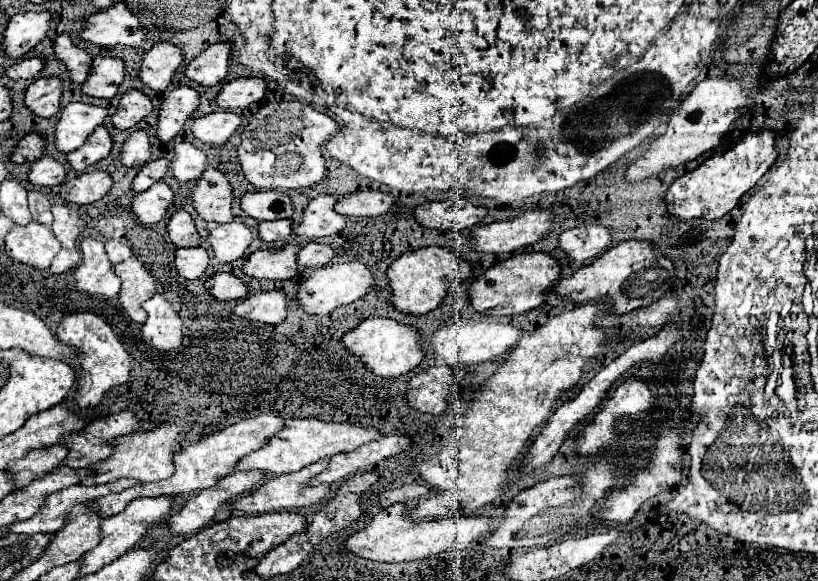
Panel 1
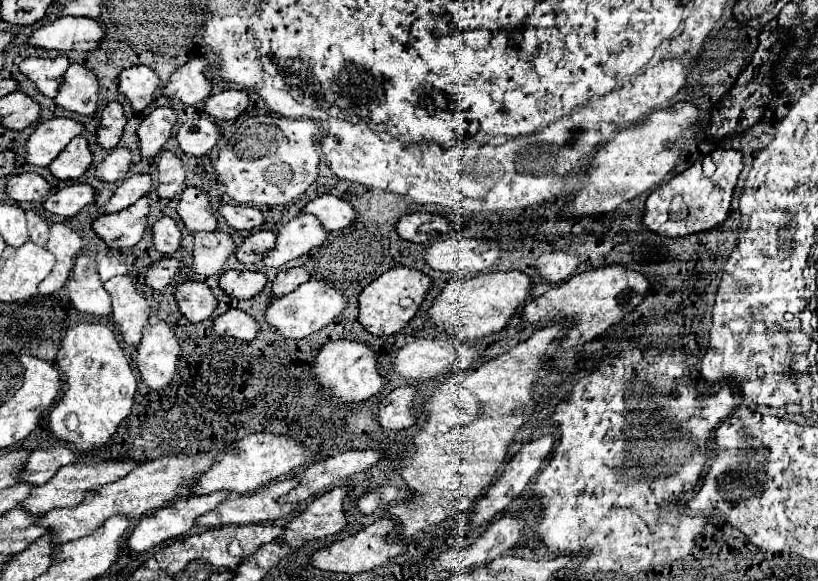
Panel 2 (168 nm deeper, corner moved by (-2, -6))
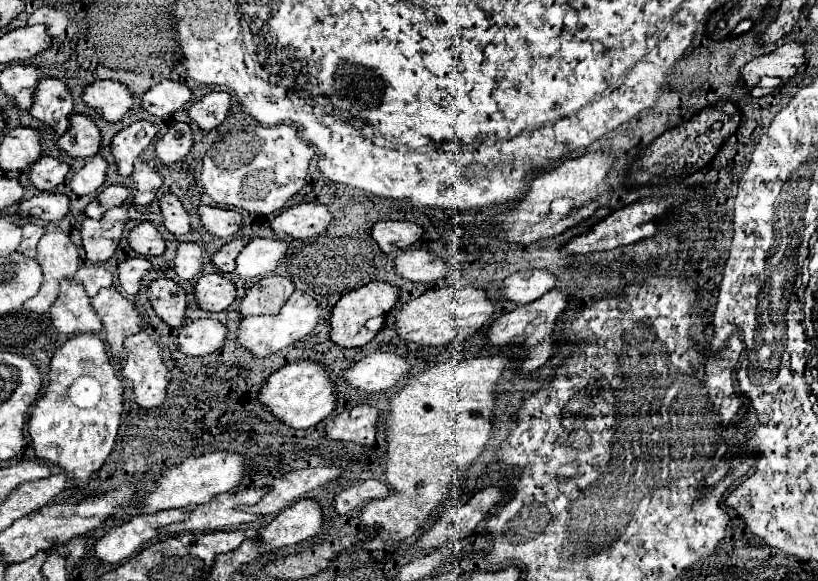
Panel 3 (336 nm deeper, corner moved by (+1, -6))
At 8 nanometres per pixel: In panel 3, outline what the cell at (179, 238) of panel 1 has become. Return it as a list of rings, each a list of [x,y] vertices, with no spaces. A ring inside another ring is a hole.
[[[151,222],[137,224],[129,232],[127,242],[131,250],[135,250],[139,256],[145,256],[145,258],[153,258],[165,252],[165,240],[161,238],[159,230]]]

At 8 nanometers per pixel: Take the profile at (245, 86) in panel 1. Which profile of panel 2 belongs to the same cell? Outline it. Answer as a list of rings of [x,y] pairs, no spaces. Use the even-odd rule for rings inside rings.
[[[224,90],[206,100],[204,112],[218,120],[234,120],[246,110],[246,106],[248,106],[246,90]]]

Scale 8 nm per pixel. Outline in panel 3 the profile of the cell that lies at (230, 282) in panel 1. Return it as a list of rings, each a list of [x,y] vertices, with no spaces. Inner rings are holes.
[[[157,278],[147,286],[149,302],[155,314],[171,328],[179,328],[187,312],[187,292],[173,280]]]

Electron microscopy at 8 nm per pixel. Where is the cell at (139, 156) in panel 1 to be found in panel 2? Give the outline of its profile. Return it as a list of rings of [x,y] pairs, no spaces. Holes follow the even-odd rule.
[[[114,148],[108,152],[106,160],[96,166],[96,178],[106,182],[118,182],[128,176],[132,168],[132,150],[130,148]]]

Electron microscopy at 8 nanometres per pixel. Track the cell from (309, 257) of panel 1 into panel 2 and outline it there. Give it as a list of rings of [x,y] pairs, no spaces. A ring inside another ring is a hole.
[[[294,266],[294,268],[280,270],[276,280],[272,282],[272,294],[274,296],[286,296],[288,292],[298,288],[306,280],[310,280],[310,272],[304,266]]]

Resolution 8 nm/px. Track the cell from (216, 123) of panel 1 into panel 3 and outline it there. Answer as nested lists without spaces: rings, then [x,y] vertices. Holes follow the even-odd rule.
[[[175,122],[171,128],[157,140],[155,156],[163,166],[179,162],[191,150],[191,128],[185,122]]]

